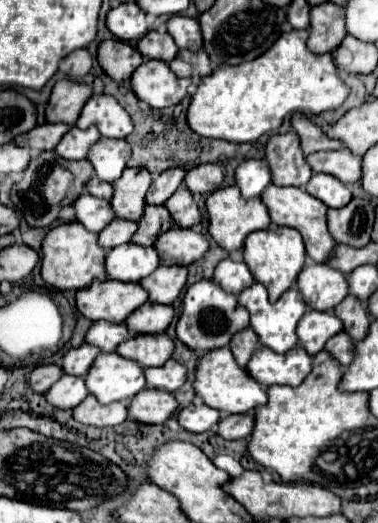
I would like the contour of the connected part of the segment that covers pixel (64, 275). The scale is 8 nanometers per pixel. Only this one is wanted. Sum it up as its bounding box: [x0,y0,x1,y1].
[41,222,105,290]

